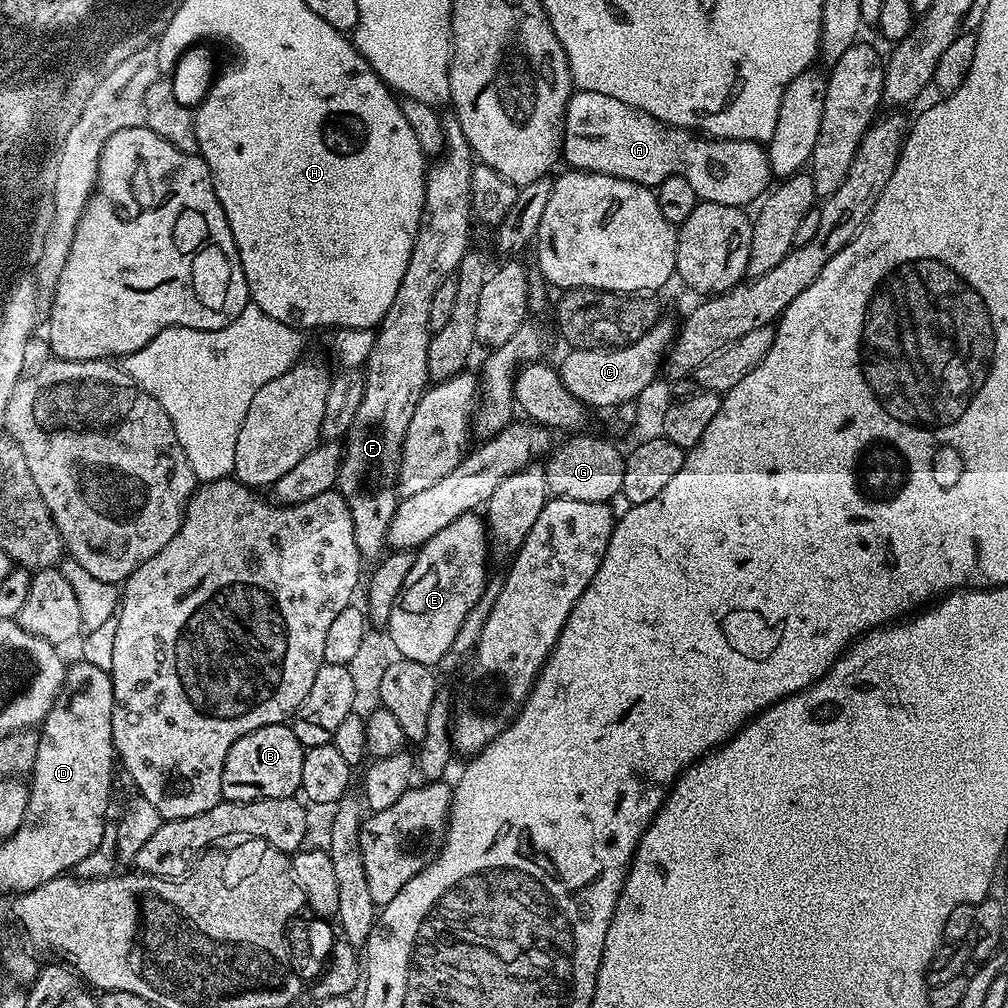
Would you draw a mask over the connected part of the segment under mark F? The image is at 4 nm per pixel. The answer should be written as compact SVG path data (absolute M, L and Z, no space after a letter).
M454 118L444 123L444 151L427 165L424 178L424 213L420 219L420 229L414 242L414 250L410 254L410 262L406 266L406 274L402 274L402 286L398 286L398 294L394 294L394 303L386 310L384 321L375 329L376 341L374 350L370 350L368 363L363 365L365 394L359 403L358 412L350 426L346 439L342 444L340 469L336 475L335 491L350 506L350 518L354 520L354 542L358 542L358 550L365 561L376 562L385 555L390 530L390 518L398 503L396 475L400 469L402 446L406 442L406 430L410 430L410 418L414 418L414 410L429 387L428 378L428 343L432 332L428 329L430 322L430 301L434 299L434 290L446 278L455 273L458 262L470 251L468 239L472 236L472 195L470 194L470 174L474 163L472 147L466 142L466 134L462 134L462 126Z

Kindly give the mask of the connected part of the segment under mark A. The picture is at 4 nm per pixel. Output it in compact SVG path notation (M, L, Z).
M586 90L585 92L573 91L572 97L568 99L566 106L566 114L564 115L564 147L562 149L562 160L569 169L578 172L597 172L598 174L610 174L614 178L622 178L629 180L635 184L645 184L647 188L655 189L656 185L661 184L666 178L671 176L681 176L686 178L686 182L690 182L690 186L694 189L697 201L709 200L710 202L718 202L722 206L734 206L735 208L744 208L748 206L751 200L759 201L761 197L769 191L770 183L773 179L772 166L768 162L768 153L763 143L754 140L718 140L709 138L703 134L697 134L695 131L686 128L676 128L672 124L664 124L658 118L654 118L650 114L646 114L642 110L638 110L634 106L626 106L626 102L618 102L618 98L610 98L610 94L598 94L594 90Z

